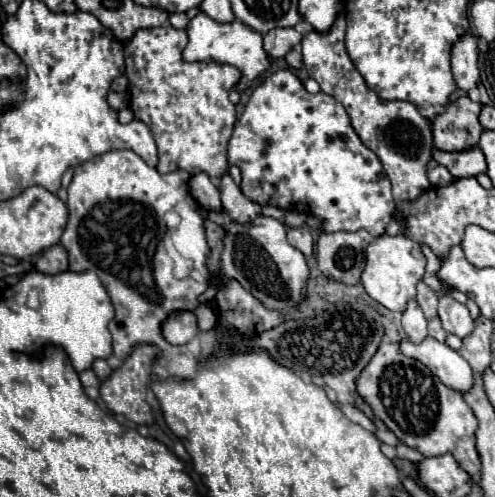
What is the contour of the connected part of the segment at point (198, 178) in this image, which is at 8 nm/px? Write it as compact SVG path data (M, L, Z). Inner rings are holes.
M195 174L189 180L191 196L205 208L205 210L221 210L221 198L217 186L211 182L207 174Z

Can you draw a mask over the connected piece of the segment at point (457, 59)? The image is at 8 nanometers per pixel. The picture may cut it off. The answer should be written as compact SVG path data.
M465 32L453 44L451 68L459 88L471 90L479 82L479 48L477 48L477 36L473 32Z

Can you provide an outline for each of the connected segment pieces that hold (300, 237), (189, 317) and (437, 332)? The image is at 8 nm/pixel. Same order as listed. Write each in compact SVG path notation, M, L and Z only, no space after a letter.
M287 226L287 240L289 240L295 248L299 248L305 256L309 256L309 254L313 252L313 236L311 236L309 228L305 228L305 226L301 226L301 228L291 228L291 226Z
M193 312L171 314L161 326L161 334L169 344L175 344L175 346L181 346L193 340L197 334L197 322Z
M435 316L435 318L429 320L429 336L433 336L433 338L439 340L439 342L445 342L447 332L443 330L443 326L441 326L441 318L439 318L439 316Z

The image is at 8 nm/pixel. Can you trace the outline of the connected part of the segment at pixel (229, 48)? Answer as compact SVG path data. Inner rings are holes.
M197 14L191 22L189 22L189 28L187 28L187 36L189 36L189 44L185 46L183 50L183 58L185 62L217 62L217 64L229 64L229 66L235 66L239 68L241 72L241 78L237 82L237 92L245 92L259 74L263 74L265 70L269 70L271 62L269 62L269 56L267 52L263 50L263 36L249 28L247 24L243 24L241 20L233 20L233 22L217 22L213 18L209 18L207 14Z

